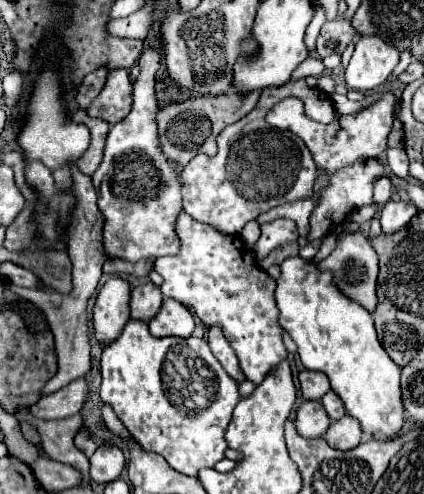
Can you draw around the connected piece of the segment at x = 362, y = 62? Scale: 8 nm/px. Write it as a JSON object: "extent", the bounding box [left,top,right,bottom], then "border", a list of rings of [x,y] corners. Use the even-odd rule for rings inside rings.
{"extent":[345,35,399,91],"border":[[[363,35],[355,43],[355,51],[345,69],[349,89],[371,91],[385,83],[399,63],[399,49],[379,39],[377,35]]]}

